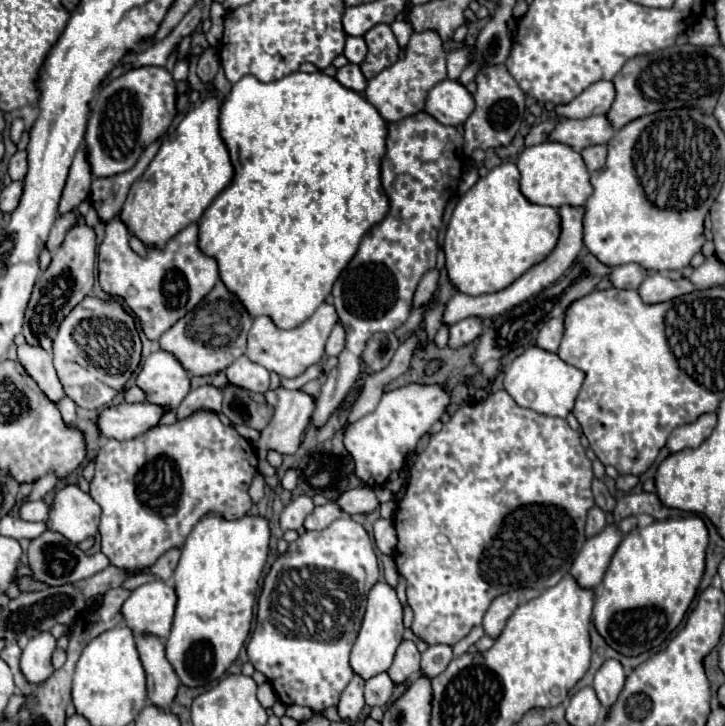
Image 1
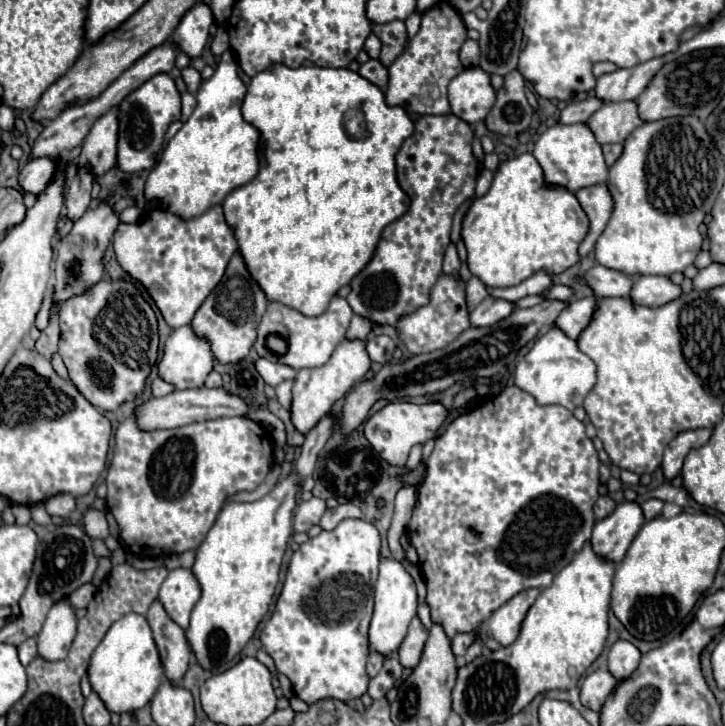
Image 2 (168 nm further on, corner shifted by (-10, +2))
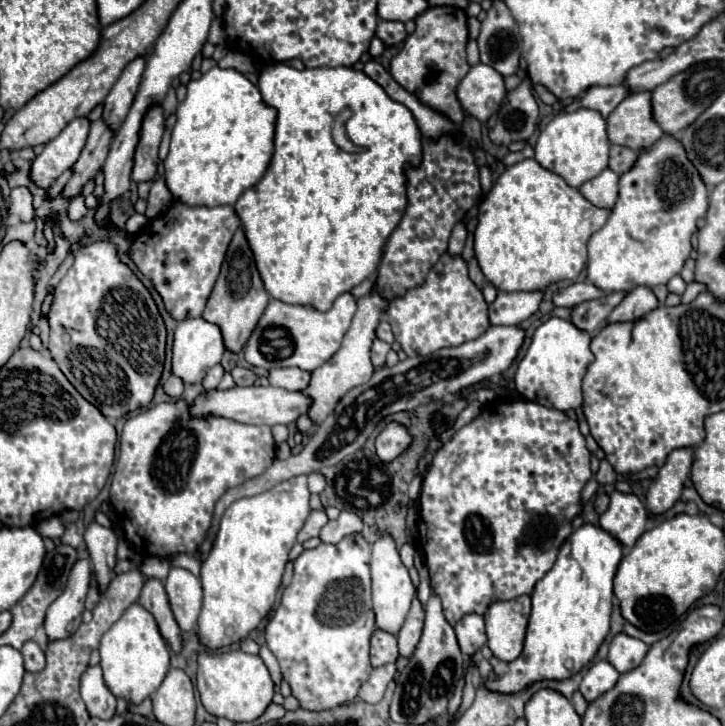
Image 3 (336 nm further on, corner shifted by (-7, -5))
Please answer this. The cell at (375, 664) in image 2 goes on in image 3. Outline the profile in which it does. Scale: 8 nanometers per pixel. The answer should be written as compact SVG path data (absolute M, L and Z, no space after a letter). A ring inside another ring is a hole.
M375 629L371 637L371 665L379 667L385 663L395 663L397 657L397 635L385 633L383 629Z

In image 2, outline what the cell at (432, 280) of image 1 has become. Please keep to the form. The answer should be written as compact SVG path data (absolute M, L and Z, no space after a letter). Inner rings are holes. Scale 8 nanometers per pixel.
M450 244L446 254L444 254L444 266L442 266L442 272L444 274L452 274L456 276L460 270L460 260L458 260L458 254L456 254L456 246Z

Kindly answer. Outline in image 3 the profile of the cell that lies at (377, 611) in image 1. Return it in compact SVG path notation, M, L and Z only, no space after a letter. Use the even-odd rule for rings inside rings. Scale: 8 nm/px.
M381 531L379 539L373 543L371 553L371 579L373 579L373 611L377 615L377 627L383 631L397 633L405 621L405 615L409 613L411 601L415 597L415 587L411 583L409 571L403 565L395 539L389 531Z

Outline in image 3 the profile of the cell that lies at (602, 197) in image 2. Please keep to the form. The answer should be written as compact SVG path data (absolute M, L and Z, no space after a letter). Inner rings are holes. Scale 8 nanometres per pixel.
M607 167L597 177L585 181L585 185L581 185L579 191L593 205L613 209L613 205L617 201L617 181L619 181L619 175Z

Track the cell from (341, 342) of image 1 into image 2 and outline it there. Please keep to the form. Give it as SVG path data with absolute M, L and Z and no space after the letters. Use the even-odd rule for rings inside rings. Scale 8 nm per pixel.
M354 316L352 322L350 322L350 328L346 330L346 338L360 338L360 340L364 340L372 328L374 328L374 324L370 320L364 320L362 316Z

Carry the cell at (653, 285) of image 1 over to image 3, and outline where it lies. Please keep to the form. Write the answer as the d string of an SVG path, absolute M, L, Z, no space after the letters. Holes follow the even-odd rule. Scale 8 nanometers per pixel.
M635 287L627 293L627 297L617 305L611 315L607 317L607 323L623 323L623 321L635 321L649 311L657 307L657 297L647 287Z

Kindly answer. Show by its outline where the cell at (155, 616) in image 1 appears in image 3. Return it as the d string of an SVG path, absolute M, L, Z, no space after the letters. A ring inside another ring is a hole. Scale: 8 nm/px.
M173 567L169 571L169 577L165 579L165 589L181 631L193 631L197 627L203 599L201 579L187 569Z

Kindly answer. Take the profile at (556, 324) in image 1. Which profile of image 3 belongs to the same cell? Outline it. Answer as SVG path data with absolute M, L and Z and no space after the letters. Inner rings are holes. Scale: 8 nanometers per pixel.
M617 291L617 293L609 293L609 295L603 295L599 299L593 299L593 301L585 301L577 307L573 307L573 315L571 315L571 321L579 327L579 329L585 329L585 331L593 331L595 327L603 325L603 321L609 317L609 313L623 301L625 293L623 291Z

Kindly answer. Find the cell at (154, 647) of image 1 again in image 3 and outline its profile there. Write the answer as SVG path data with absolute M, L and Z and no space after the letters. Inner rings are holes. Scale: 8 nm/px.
M149 577L141 589L141 595L139 595L139 603L151 611L157 619L157 625L163 633L163 637L169 641L169 647L179 653L181 651L181 629L173 617L173 611L171 611L171 605L169 605L169 599L167 599L167 591L165 591L165 585L161 579L155 579L155 577Z

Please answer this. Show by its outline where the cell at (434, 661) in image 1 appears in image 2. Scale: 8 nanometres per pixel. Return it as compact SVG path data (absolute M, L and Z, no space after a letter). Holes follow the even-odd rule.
M476 632L456 634L456 636L452 638L452 652L456 654L456 658L462 658L462 656L464 656L466 648L468 648L468 646L472 644L472 640L474 640L474 634L476 634Z

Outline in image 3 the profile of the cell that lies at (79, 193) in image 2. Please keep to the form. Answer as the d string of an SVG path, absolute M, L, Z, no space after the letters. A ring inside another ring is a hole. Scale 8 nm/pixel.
M97 119L91 125L87 145L81 151L81 157L77 159L77 163L73 165L73 179L65 185L65 195L67 197L79 195L83 185L101 171L113 137L115 137L115 131L109 129L109 125L103 119Z

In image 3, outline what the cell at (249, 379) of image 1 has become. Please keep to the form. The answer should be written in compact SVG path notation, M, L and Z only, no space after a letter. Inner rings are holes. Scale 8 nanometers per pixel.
M287 367L287 369L271 369L269 371L269 383L275 387L283 387L289 391L303 391L309 385L309 371Z

